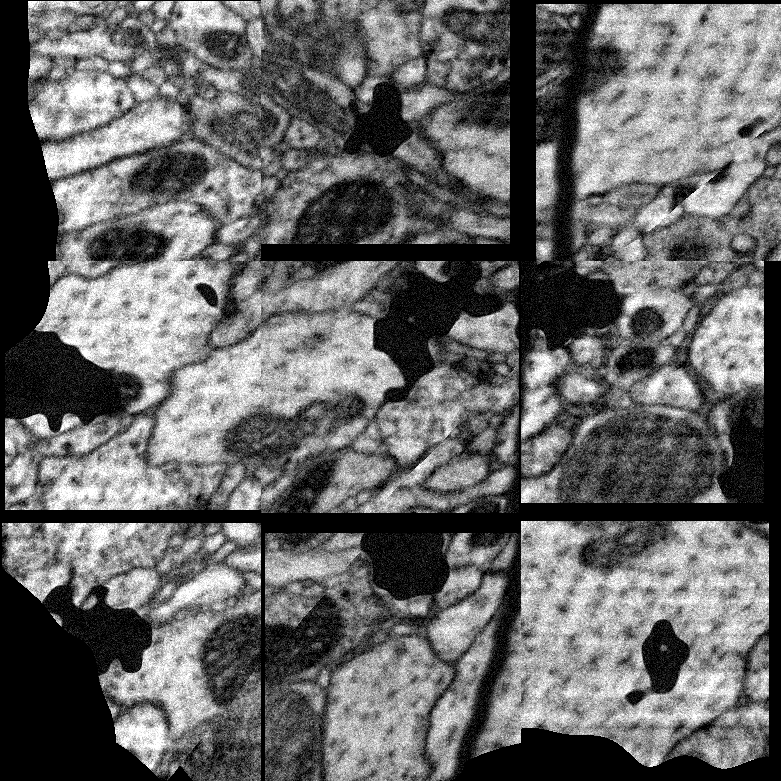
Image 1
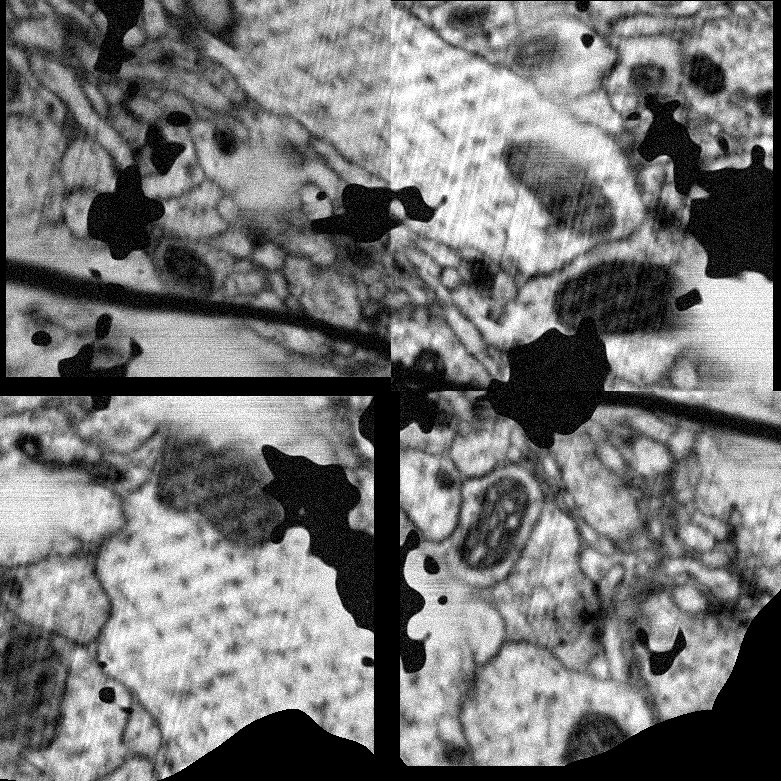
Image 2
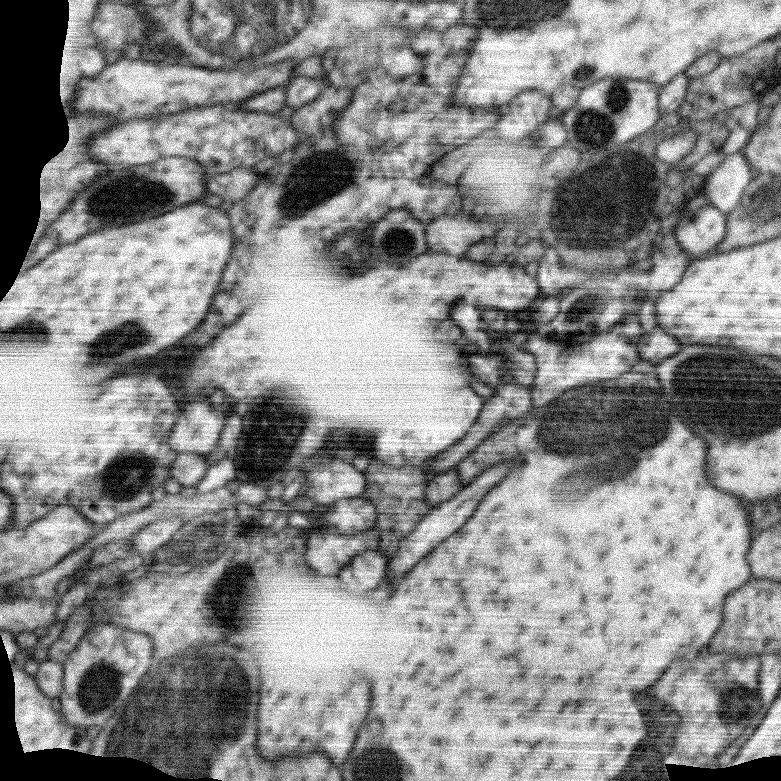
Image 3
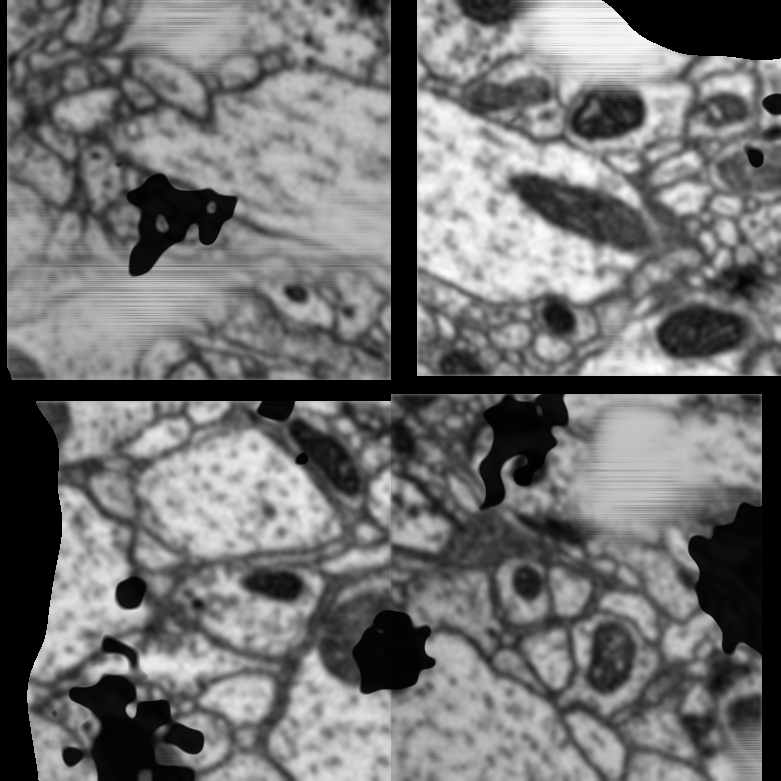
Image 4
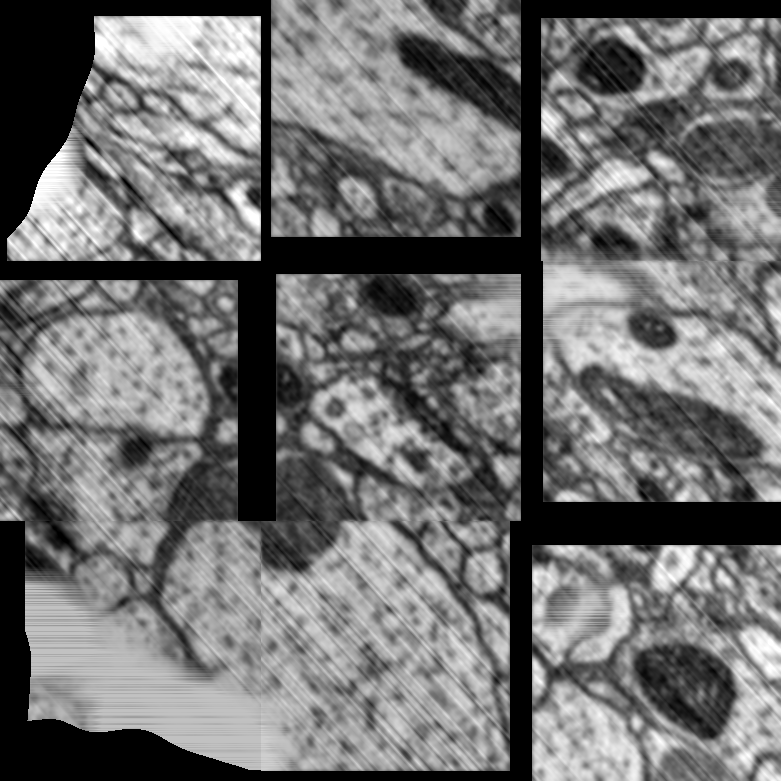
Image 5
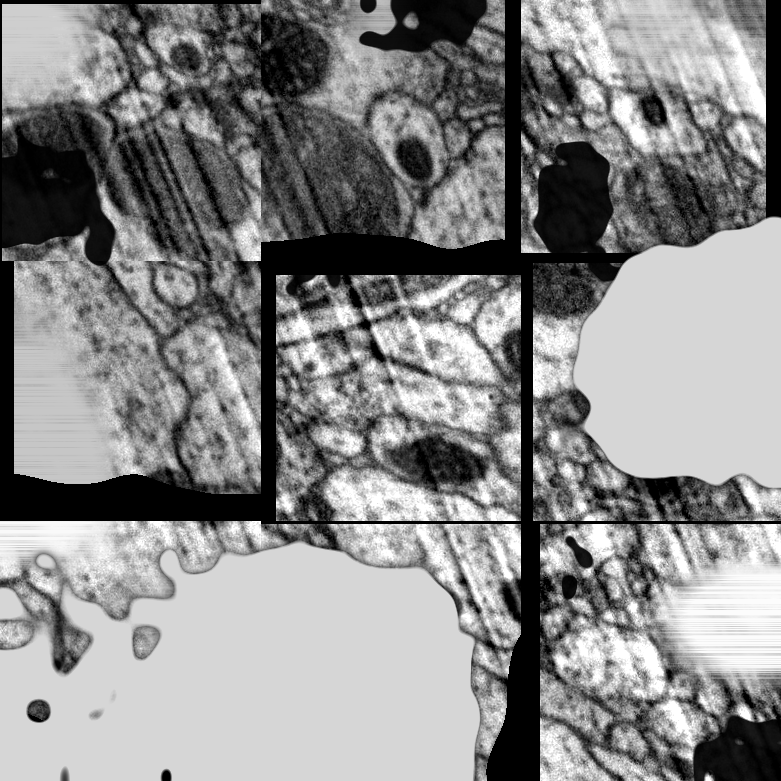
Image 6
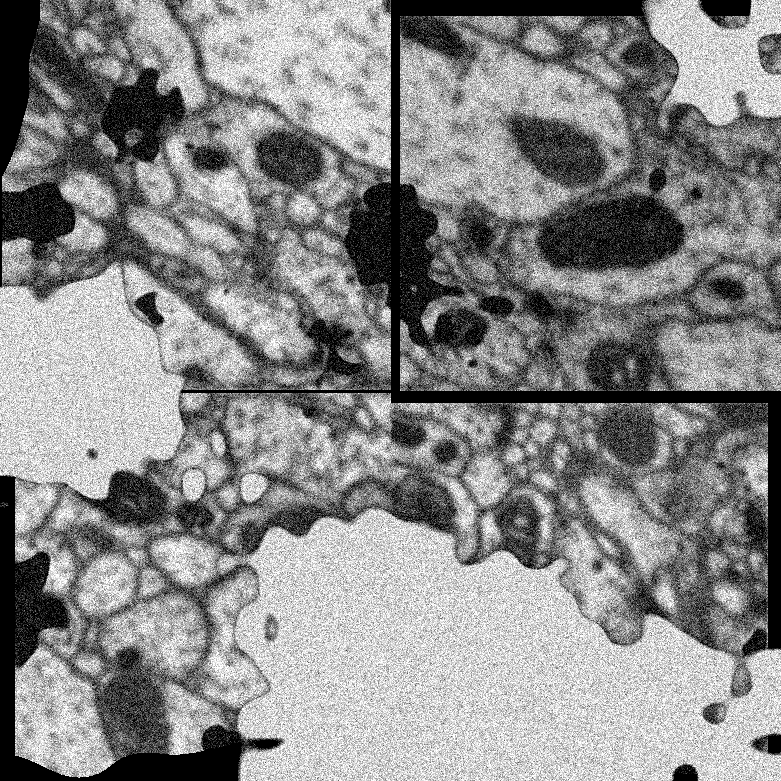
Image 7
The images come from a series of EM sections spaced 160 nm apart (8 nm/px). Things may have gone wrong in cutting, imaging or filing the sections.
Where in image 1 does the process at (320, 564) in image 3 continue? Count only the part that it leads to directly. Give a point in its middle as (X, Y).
(478, 544)

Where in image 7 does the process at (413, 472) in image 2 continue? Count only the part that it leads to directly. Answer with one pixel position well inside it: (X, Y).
(267, 437)

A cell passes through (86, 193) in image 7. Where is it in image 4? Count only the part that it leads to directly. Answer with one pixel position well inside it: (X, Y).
(161, 355)

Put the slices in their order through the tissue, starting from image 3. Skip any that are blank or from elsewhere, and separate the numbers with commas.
3, 6, 1, 5, 4, 2, 7

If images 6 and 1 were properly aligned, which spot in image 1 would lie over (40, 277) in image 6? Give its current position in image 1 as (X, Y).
(526, 563)

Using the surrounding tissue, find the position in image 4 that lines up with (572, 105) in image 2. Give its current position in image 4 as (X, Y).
(629, 156)

